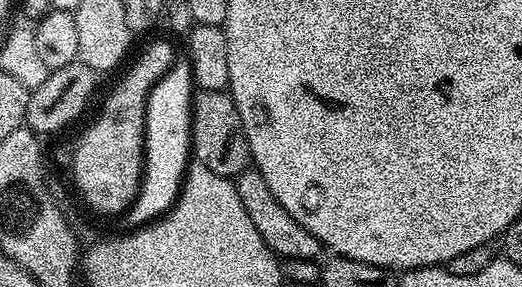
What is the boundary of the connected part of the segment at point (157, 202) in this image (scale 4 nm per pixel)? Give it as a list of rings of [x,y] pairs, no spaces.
[[[186,57],[174,59],[167,74],[155,84],[148,96],[145,112],[145,168],[136,199],[122,215],[123,228],[144,227],[172,208],[180,192],[181,181],[189,164],[192,139],[191,101],[194,89],[190,64]]]

